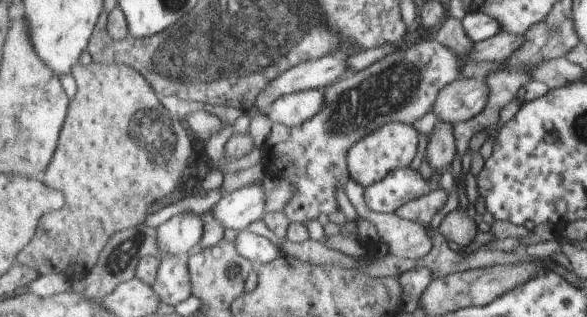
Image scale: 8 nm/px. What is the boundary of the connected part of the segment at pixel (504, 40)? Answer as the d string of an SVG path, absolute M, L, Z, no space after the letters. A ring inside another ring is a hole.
M498 33L495 37L476 42L472 49L472 59L488 63L502 63L512 57L526 41L525 35L512 33Z

